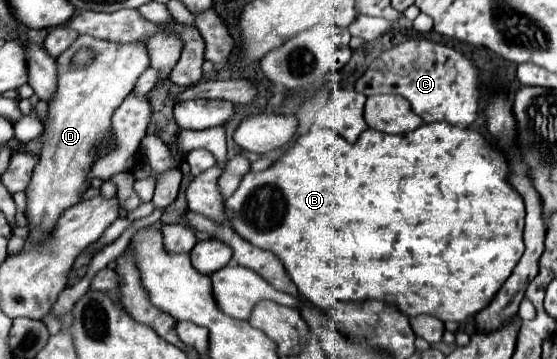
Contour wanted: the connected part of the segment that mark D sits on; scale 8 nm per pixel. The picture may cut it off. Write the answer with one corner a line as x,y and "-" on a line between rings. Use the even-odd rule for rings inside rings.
80,35
70,49
66,49
58,59
58,91
48,103
48,123
44,127
44,149
40,153
40,163
32,175
26,189
28,205
26,217
30,221
30,237
40,239
52,231
56,219
72,205
76,205
86,191
86,175
94,163
94,145
108,137
110,117
116,107
134,89
138,77
150,67
148,45
136,43
112,43
100,41
90,35
-
82,47
94,53
88,65
72,65
72,57

